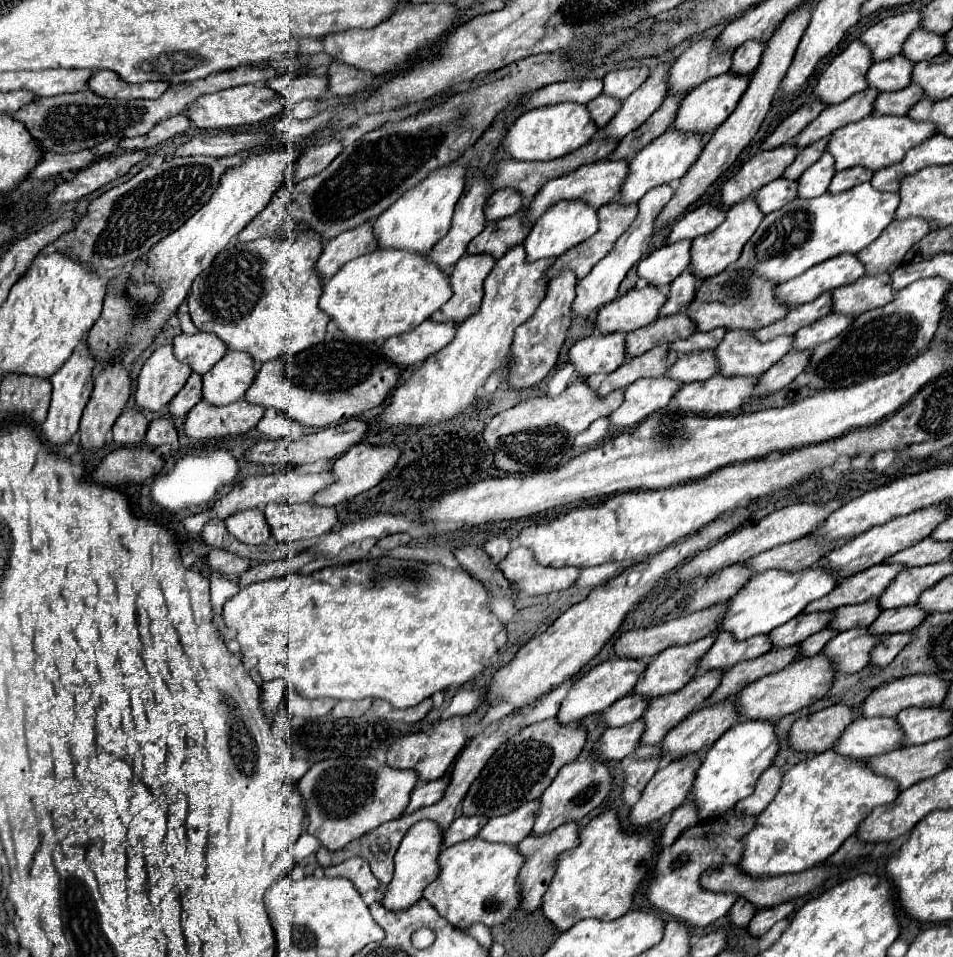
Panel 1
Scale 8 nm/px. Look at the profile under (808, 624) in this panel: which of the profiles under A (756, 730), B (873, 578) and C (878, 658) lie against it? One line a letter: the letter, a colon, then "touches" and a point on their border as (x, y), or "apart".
A: apart
B: touches (818, 611)
C: apart

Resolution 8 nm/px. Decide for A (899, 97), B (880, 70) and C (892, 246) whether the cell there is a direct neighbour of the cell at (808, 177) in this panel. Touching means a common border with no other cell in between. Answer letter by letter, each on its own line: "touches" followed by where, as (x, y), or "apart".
A: apart
B: apart
C: apart

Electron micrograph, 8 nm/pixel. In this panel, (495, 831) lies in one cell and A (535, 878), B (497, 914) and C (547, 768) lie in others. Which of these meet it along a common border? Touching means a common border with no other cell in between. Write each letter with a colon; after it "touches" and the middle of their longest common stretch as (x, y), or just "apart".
A: touches (523, 838)
B: touches (496, 842)
C: touches (514, 809)

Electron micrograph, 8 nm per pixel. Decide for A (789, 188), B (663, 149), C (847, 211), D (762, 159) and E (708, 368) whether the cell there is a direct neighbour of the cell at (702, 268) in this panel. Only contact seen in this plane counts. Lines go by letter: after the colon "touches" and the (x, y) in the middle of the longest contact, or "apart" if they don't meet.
A: touches (758, 206)
B: apart
C: touches (748, 240)
D: touches (740, 201)
E: apart

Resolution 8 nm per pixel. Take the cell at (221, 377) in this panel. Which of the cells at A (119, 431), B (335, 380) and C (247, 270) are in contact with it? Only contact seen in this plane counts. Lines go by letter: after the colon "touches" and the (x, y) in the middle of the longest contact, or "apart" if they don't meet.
A: apart
B: touches (250, 385)
C: touches (243, 351)

